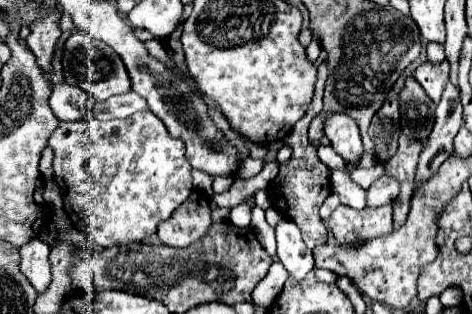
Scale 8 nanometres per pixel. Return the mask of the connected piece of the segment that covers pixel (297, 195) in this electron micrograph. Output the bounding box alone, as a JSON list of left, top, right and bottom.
[271,83,331,249]

